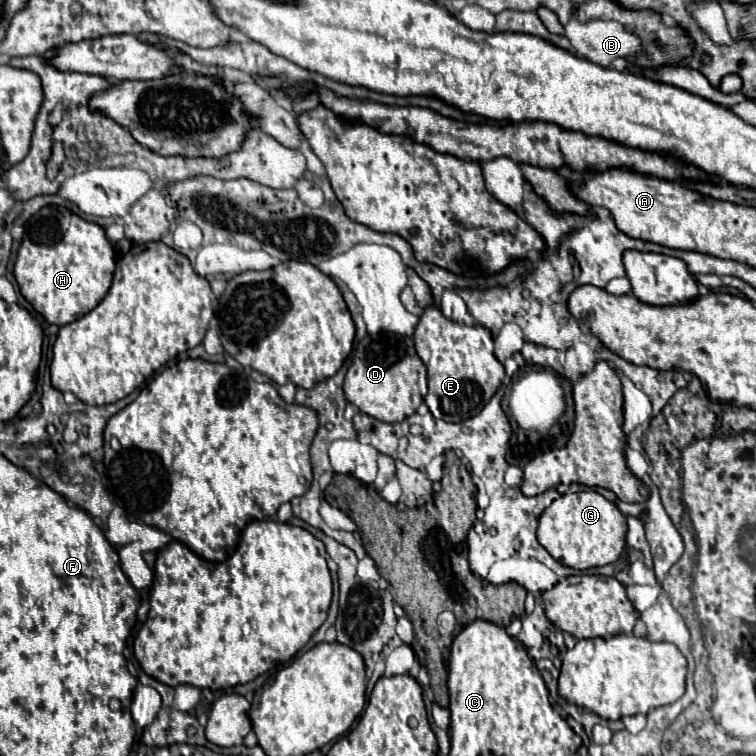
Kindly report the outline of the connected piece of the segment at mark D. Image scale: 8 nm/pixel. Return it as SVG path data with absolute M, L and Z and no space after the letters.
M393 333L363 337L353 351L343 391L349 403L357 405L361 413L379 421L397 423L413 415L427 393L427 369L415 353L413 339Z

